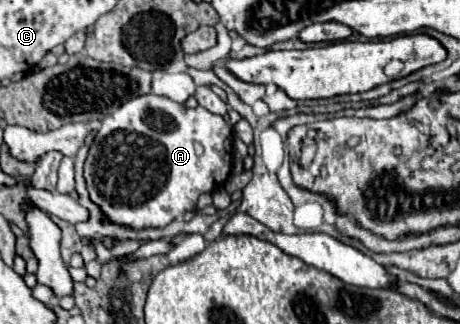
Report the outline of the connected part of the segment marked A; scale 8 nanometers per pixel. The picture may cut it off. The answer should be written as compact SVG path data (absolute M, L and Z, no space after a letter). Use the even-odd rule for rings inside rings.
M144 94L124 102L114 114L102 120L84 162L84 180L90 200L100 208L102 220L132 230L162 228L184 212L196 208L200 194L218 188L218 172L222 172L222 186L232 170L232 126L218 114L198 106L194 110L178 104L166 96Z

